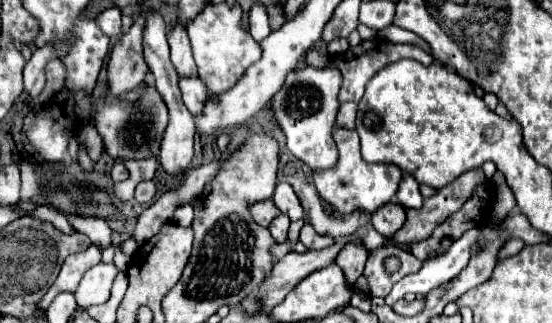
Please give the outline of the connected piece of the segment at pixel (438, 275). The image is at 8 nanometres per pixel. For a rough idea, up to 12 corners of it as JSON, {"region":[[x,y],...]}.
{"region":[[480,228],[468,230],[444,252],[404,276],[388,294],[394,304],[406,292],[428,294],[468,264]]}

